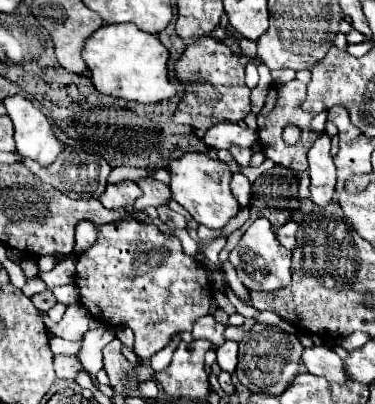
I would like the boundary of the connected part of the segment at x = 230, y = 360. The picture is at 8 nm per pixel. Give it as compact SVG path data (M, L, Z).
M224 342L218 350L218 364L224 372L234 372L236 370L236 354L238 354L238 344L236 342Z

